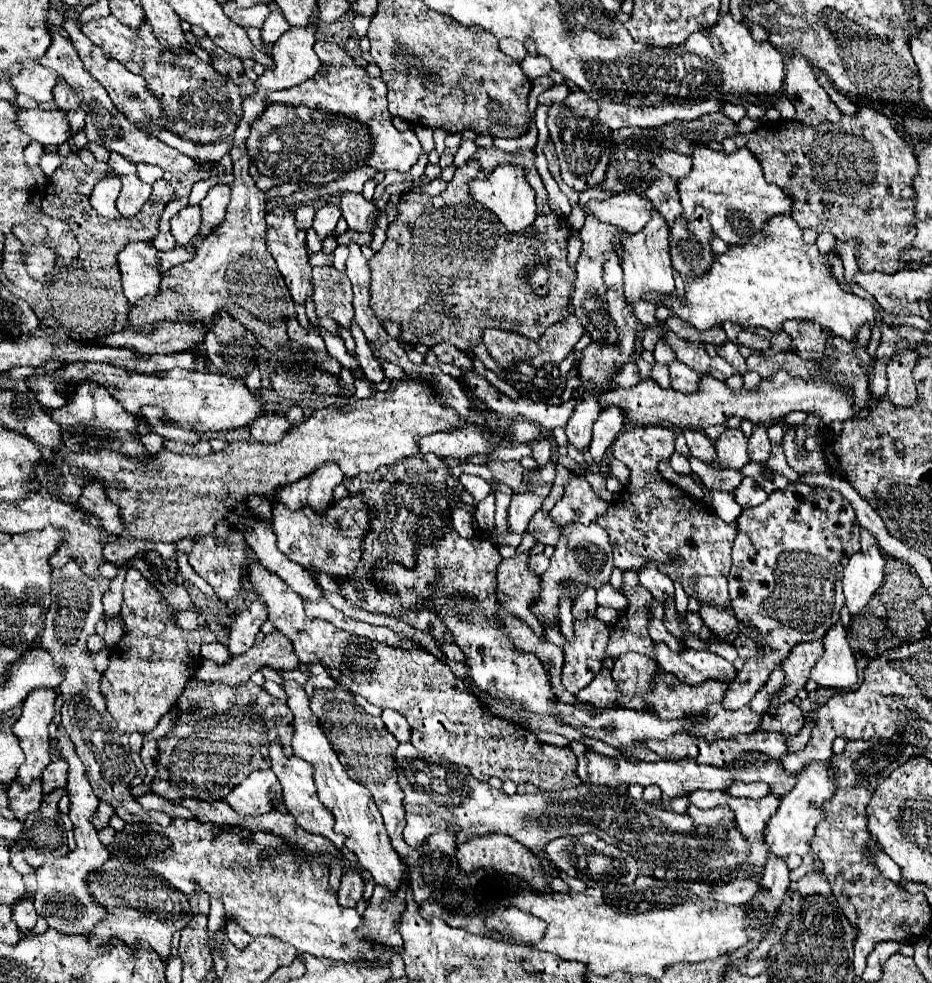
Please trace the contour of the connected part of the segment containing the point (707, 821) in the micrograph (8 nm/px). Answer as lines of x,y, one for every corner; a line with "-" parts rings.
689,805
687,813
693,817
695,825
707,825
707,827
733,827
735,815
729,807
715,807
715,809
699,809
695,805

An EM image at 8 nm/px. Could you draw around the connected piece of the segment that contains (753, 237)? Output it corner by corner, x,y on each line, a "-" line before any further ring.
695,147
693,169
687,177
677,181
683,215
691,217
693,205
701,205
709,211
709,221
717,237
725,243
759,243
763,239
763,227
775,215
791,213
791,197
781,189
765,181
761,163
749,149
735,153
713,151
709,147

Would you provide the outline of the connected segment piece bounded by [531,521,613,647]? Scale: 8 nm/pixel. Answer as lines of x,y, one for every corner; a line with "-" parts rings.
593,521
591,525
581,525
581,523
569,523
563,527
563,533
559,537
559,543
555,545
555,553
551,557
549,569
541,575
543,579
543,591
539,593
537,605
531,607
531,611
547,623
547,637
545,641
563,647
565,639
559,635
557,625
559,625
559,615
557,615
557,601
559,597
567,595
571,599
577,599
577,595
583,591
583,587
593,585
595,589
601,587
603,583
609,581
613,569
613,553
609,545
609,535
607,531

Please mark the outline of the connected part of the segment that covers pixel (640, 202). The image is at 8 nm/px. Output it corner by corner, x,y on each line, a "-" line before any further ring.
619,193
605,201
591,199
583,205
585,215
595,215
603,223
621,227
627,233
641,231
651,219
651,201
637,193

